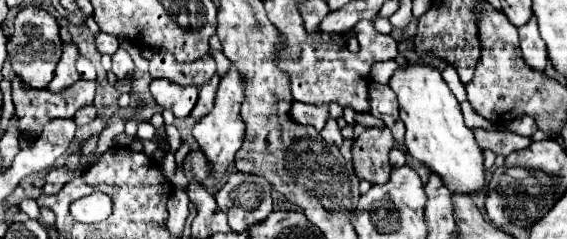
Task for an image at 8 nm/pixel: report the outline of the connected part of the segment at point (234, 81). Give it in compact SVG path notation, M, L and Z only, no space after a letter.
M232 65L230 71L220 79L220 87L216 91L214 109L194 125L192 135L196 137L200 149L208 157L208 161L212 163L212 169L214 169L212 175L214 177L222 177L224 175L226 167L234 161L234 153L240 149L240 145L244 141L244 127L246 125L244 125L242 115L240 115L240 105L244 101L244 87L246 87L246 81L238 73L238 69Z

